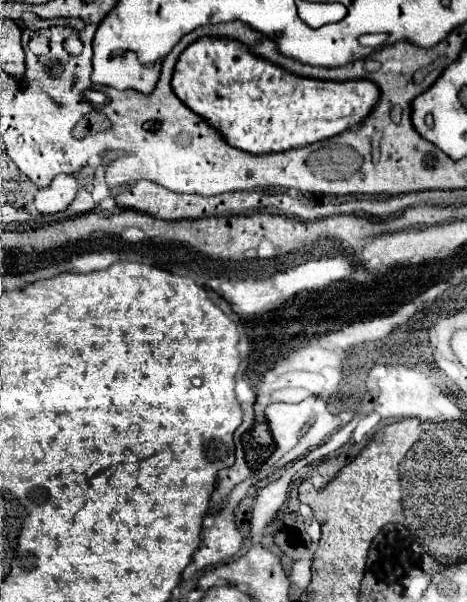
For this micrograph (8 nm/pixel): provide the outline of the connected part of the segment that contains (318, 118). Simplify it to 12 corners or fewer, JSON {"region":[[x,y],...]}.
{"region":[[202,37],[172,89],[254,155],[334,137],[376,85],[300,77]]}

